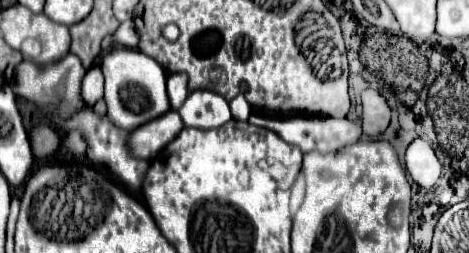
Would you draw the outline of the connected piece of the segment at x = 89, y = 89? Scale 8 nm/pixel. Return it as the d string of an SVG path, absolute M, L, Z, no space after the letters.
M84 79L82 81L82 97L88 105L94 105L104 97L104 79Z

